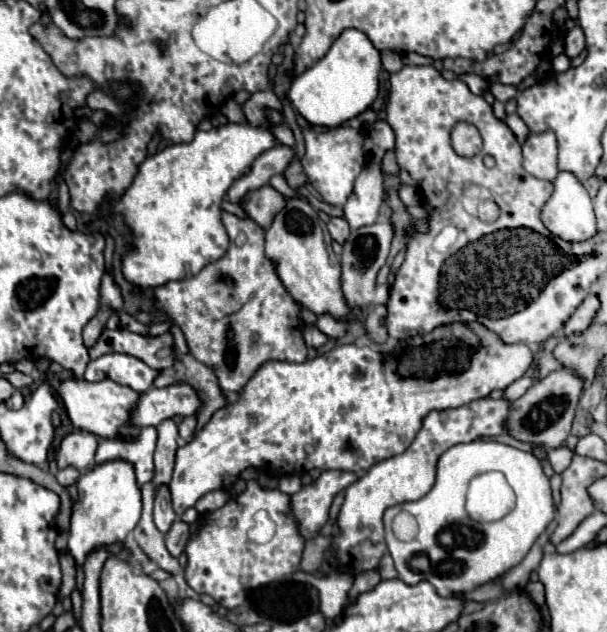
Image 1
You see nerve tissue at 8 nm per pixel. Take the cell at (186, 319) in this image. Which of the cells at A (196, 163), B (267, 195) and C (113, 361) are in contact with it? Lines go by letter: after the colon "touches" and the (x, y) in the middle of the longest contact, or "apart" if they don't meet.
A: touches (206, 262)
B: touches (256, 222)
C: apart

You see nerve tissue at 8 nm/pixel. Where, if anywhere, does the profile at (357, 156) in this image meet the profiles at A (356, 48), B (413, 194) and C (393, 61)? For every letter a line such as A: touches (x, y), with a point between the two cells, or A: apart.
A: touches (329, 128)
B: apart
C: apart

